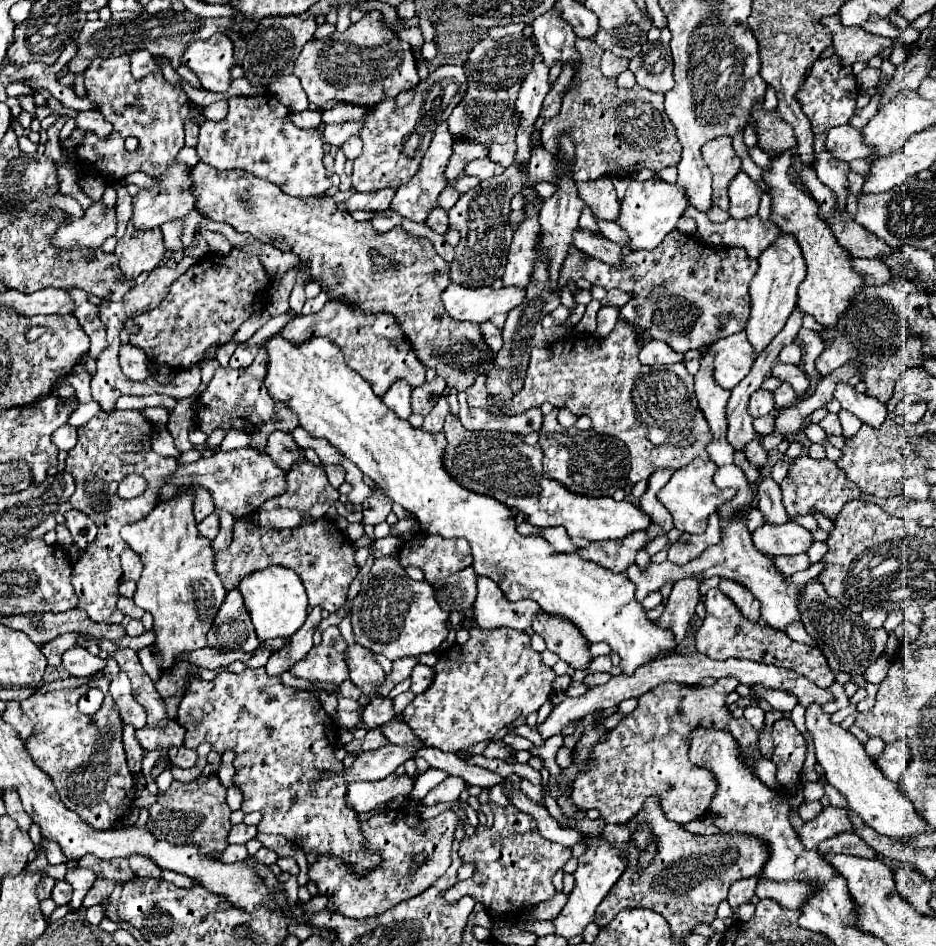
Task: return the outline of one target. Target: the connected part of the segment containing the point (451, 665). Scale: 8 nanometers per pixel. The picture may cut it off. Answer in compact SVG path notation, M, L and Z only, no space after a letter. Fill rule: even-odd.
M466 616L462 626L470 632L470 640L462 646L452 646L448 658L440 658L434 666L432 686L418 694L404 710L406 724L416 732L416 736L426 744L440 748L442 752L458 752L478 742L488 742L492 736L512 724L520 716L528 716L530 712L538 712L538 708L550 698L552 682L556 678L554 670L546 666L536 650L530 646L530 636L512 628L494 628L482 630L476 626L474 616Z

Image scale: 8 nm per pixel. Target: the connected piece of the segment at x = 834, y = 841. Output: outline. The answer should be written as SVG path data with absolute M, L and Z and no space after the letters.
M842 832L834 838L824 840L818 846L820 856L828 856L828 854L850 854L850 856L858 856L858 858L874 858L876 852L854 832Z

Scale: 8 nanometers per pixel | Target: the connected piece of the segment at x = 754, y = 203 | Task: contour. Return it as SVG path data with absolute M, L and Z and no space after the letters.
M740 172L732 180L728 194L730 194L730 210L728 210L730 216L732 218L750 218L750 216L756 216L764 190L746 172Z

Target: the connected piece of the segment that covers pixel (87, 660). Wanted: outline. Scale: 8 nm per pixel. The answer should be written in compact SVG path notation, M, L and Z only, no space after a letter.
M74 646L62 654L62 664L72 676L90 676L106 666L106 660L102 662L100 656L90 654L82 646Z

